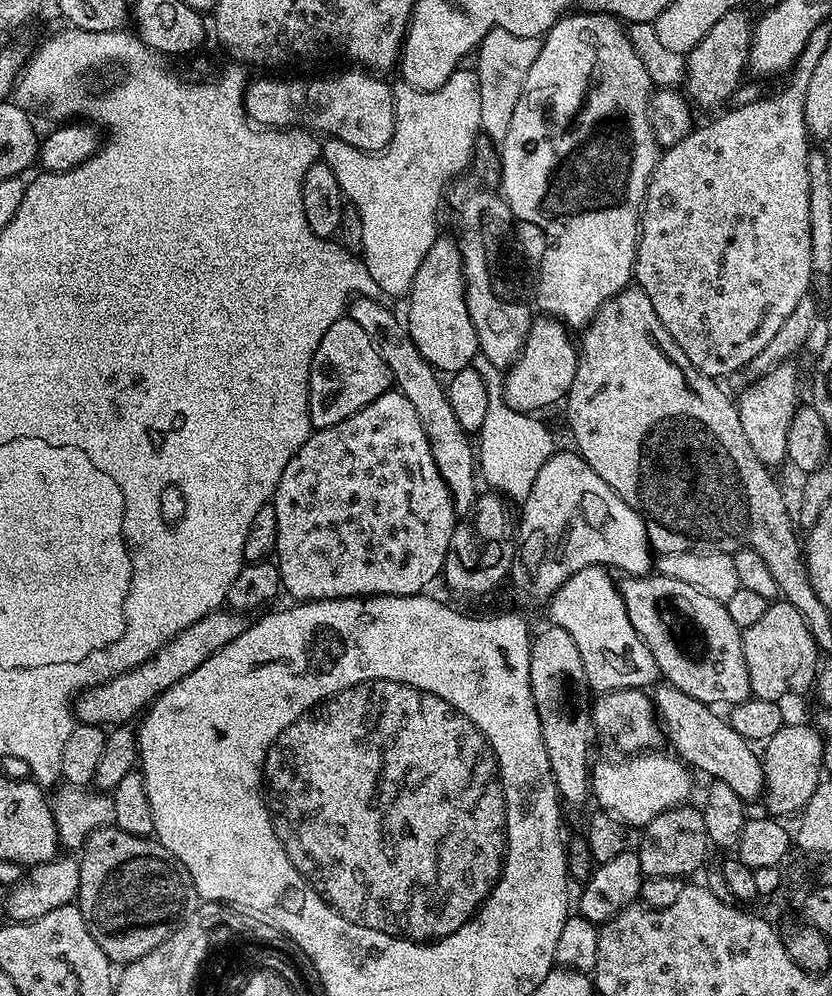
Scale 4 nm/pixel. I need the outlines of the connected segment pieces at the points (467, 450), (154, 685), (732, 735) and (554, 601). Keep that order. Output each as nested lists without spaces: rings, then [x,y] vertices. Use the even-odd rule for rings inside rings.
[[[357,296],[347,305],[347,319],[358,322],[362,330],[370,338],[370,342],[378,350],[382,362],[392,372],[395,387],[414,406],[414,414],[418,414],[418,422],[422,422],[422,430],[426,430],[426,438],[430,442],[430,454],[434,454],[434,466],[438,466],[438,474],[446,482],[452,495],[452,504],[457,513],[468,514],[475,508],[478,499],[476,480],[478,484],[478,456],[469,433],[458,426],[458,418],[448,401],[448,389],[442,383],[432,365],[427,364],[418,354],[418,346],[408,336],[408,330],[403,319],[400,320],[385,305],[378,300],[365,296]]]
[[[217,610],[206,614],[206,618],[179,632],[170,643],[160,647],[146,662],[142,662],[129,672],[110,678],[104,684],[84,689],[74,701],[75,719],[82,724],[101,726],[124,726],[132,722],[128,720],[135,721],[152,701],[158,699],[166,690],[170,690],[174,682],[182,682],[186,674],[198,670],[198,666],[202,666],[202,662],[206,662],[210,654],[222,650],[222,646],[226,646],[234,637],[242,634],[245,627],[245,617],[231,610]]]
[[[667,682],[655,685],[654,703],[663,731],[667,734],[667,741],[669,738],[673,746],[676,747],[674,752],[679,759],[691,765],[697,773],[699,773],[698,771],[705,772],[712,780],[723,780],[746,802],[752,802],[754,799],[757,801],[763,795],[764,766],[759,753],[752,750],[753,745],[742,738],[723,715],[719,716],[716,713],[719,711],[713,705],[698,702],[698,698],[690,698],[690,694],[672,687]]]
[[[592,565],[572,575],[563,586],[549,597],[547,620],[553,627],[566,630],[578,647],[582,657],[583,670],[591,691],[603,694],[624,688],[638,688],[641,690],[653,687],[661,677],[654,656],[649,647],[641,640],[641,636],[634,630],[629,615],[626,614],[625,602],[621,598],[619,585],[612,580],[601,565]]]

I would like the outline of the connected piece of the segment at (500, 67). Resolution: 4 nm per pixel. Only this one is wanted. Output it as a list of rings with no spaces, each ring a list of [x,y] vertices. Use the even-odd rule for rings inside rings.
[[[504,27],[491,28],[482,38],[480,47],[475,53],[474,70],[478,74],[478,82],[482,90],[482,118],[480,132],[488,135],[492,142],[506,138],[506,129],[510,126],[510,117],[514,114],[514,106],[518,106],[518,98],[524,92],[526,74],[530,74],[530,66],[534,66],[534,58],[538,58],[541,37],[522,38],[518,34],[510,34]]]

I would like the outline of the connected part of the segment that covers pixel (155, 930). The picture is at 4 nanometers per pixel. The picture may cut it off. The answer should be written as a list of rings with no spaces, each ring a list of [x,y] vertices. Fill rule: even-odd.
[[[115,826],[100,827],[88,834],[88,839],[79,849],[78,859],[80,862],[80,890],[78,893],[78,907],[82,918],[86,918],[86,926],[90,930],[90,934],[94,934],[94,942],[98,942],[98,946],[102,946],[102,950],[106,954],[106,958],[112,961],[113,965],[123,966],[134,962],[138,958],[142,958],[146,954],[150,954],[150,950],[154,950],[158,946],[162,946],[162,942],[166,942],[172,936],[173,932],[185,923],[193,915],[192,912],[198,905],[198,897],[196,888],[192,885],[190,874],[180,865],[178,858],[174,858],[174,854],[170,854],[170,850],[166,850],[160,845],[159,840],[149,838],[147,836],[135,836],[123,832]]]

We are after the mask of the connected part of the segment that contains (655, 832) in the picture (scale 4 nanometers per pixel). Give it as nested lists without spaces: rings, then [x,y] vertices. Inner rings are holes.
[[[681,806],[663,812],[658,818],[645,824],[640,832],[639,855],[641,870],[645,877],[649,876],[679,876],[688,878],[691,872],[696,872],[704,864],[708,856],[710,841],[706,834],[704,813],[699,807]]]

